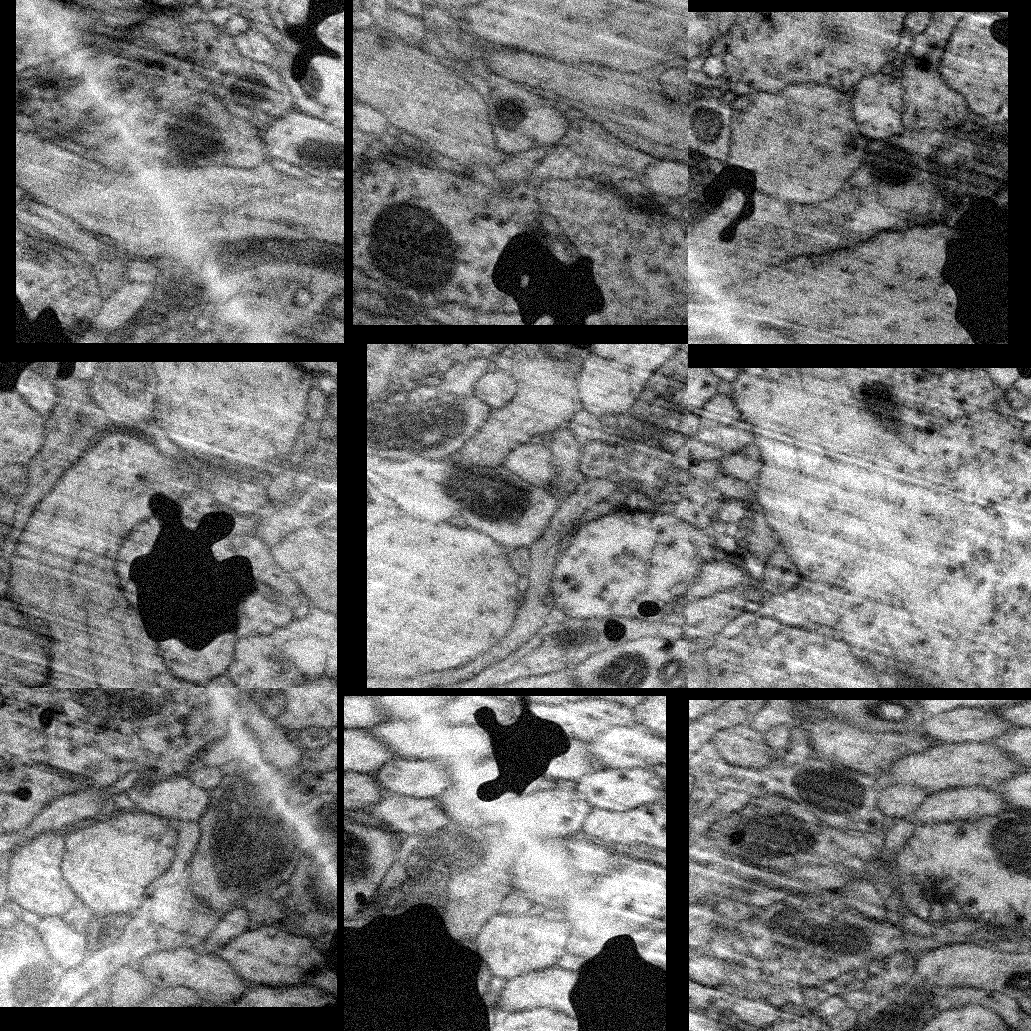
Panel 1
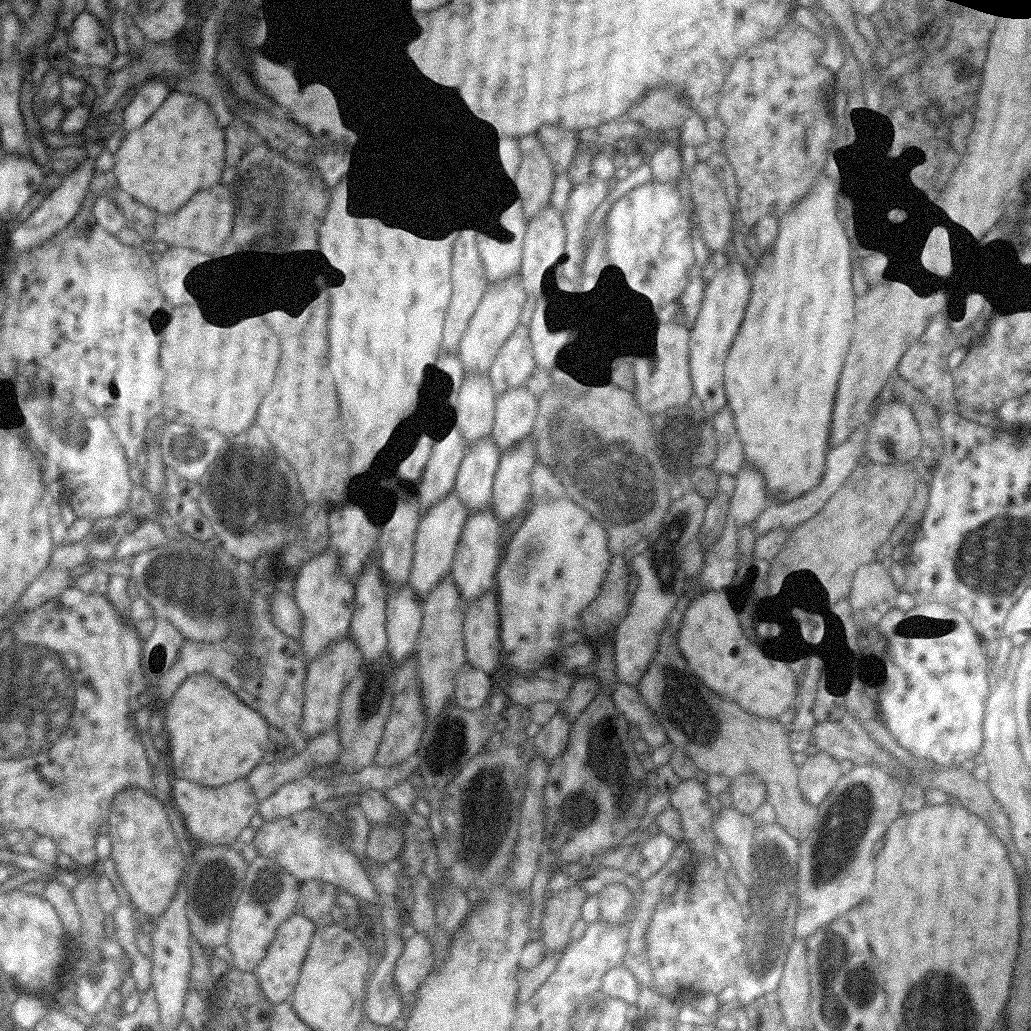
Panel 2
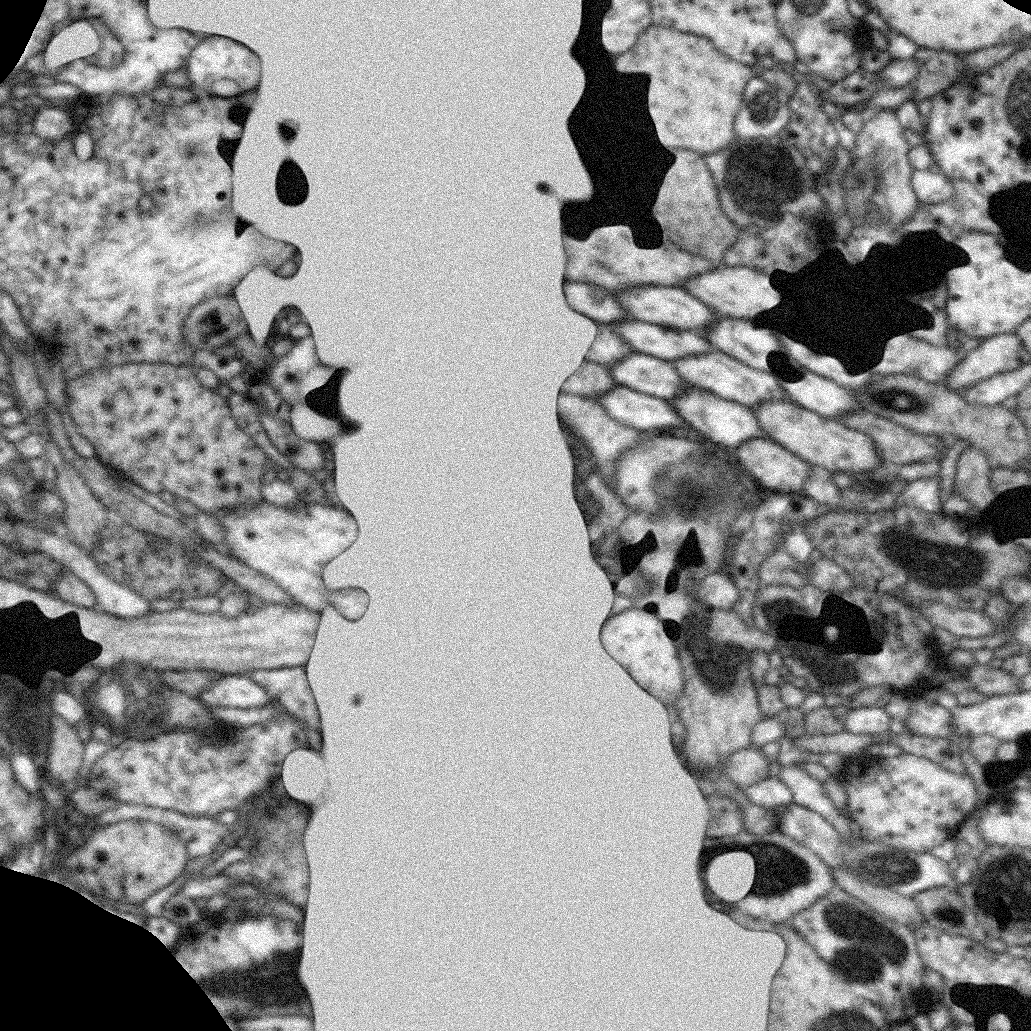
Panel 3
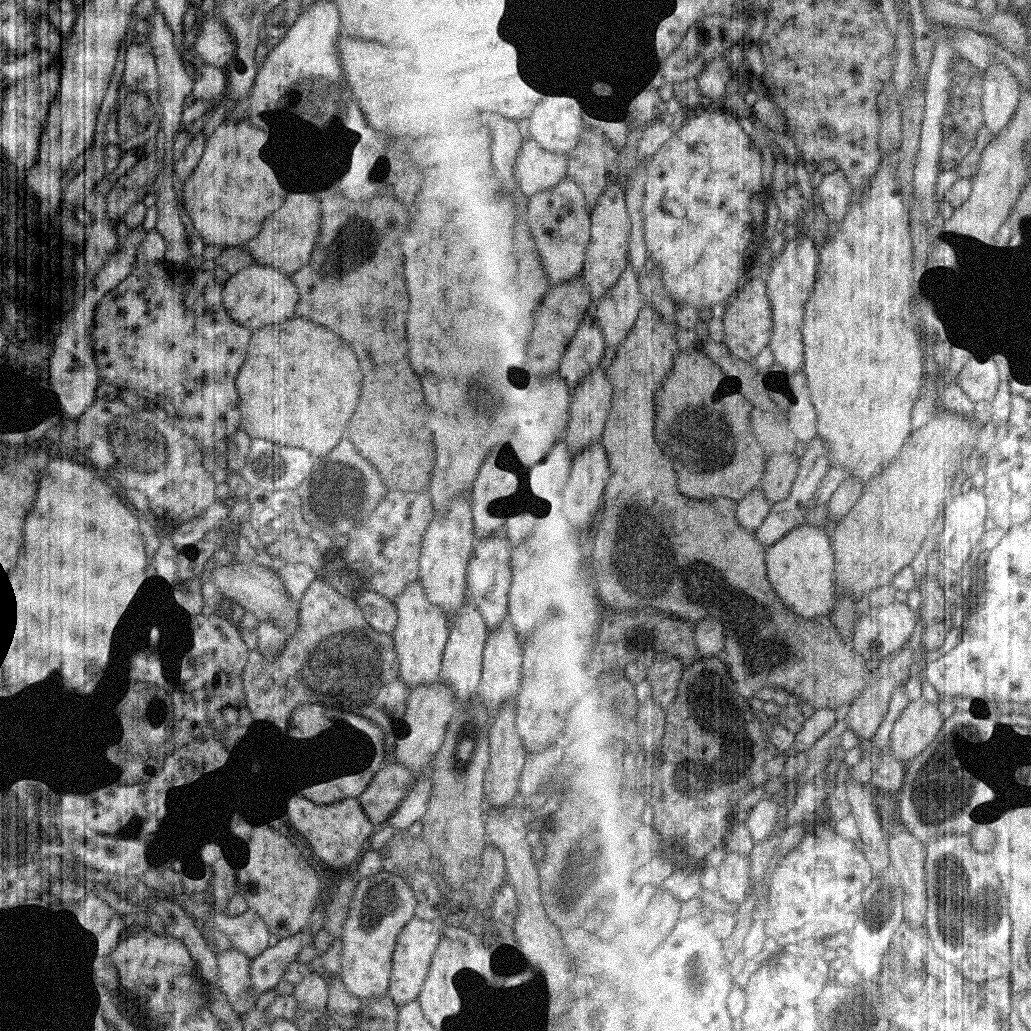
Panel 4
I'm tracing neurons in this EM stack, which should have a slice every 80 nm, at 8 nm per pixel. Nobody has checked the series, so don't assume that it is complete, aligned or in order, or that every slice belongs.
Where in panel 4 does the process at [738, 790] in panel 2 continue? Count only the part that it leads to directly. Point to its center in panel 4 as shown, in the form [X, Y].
[865, 716]

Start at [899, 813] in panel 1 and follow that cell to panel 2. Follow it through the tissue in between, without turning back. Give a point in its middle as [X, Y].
[472, 689]

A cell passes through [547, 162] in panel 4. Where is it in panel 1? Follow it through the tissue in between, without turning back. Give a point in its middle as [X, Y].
[690, 387]

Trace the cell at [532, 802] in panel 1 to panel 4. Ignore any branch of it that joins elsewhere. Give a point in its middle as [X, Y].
[617, 313]

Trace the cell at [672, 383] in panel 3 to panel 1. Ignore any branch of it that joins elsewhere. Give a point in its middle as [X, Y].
[421, 780]

